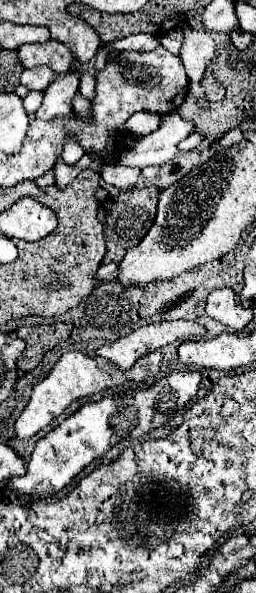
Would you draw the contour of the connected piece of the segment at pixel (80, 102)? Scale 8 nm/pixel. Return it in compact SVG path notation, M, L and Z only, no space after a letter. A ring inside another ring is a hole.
M80 93L74 97L72 107L74 107L74 111L76 111L76 113L78 113L84 121L90 121L90 117L92 117L92 111L90 111L90 101L86 101Z

